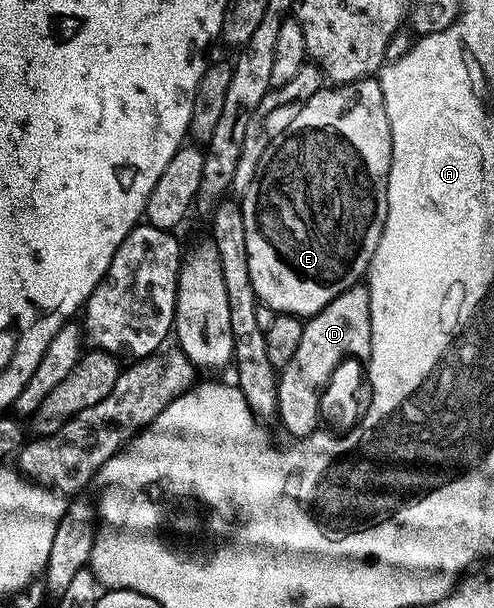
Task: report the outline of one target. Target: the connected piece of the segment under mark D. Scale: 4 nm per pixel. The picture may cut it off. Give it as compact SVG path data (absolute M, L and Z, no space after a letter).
M364 285L351 287L342 292L330 305L311 316L302 329L302 342L294 357L278 375L278 420L296 439L313 435L321 426L320 402L323 391L344 359L367 361L372 358L372 313L368 288Z

